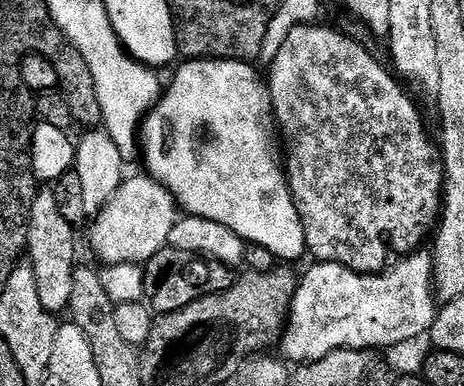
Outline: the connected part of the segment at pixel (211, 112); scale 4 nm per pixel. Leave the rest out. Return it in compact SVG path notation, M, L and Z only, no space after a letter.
M192 59L172 79L170 86L163 94L158 106L151 112L150 118L143 124L144 129L144 159L148 162L147 174L163 183L188 215L197 215L210 221L218 221L232 231L239 233L245 243L265 247L272 255L280 259L300 259L308 251L308 228L304 224L304 217L292 193L290 176L286 170L285 160L282 158L282 143L278 138L278 120L272 106L272 92L269 84L260 80L260 75L255 71L253 64L238 59Z

